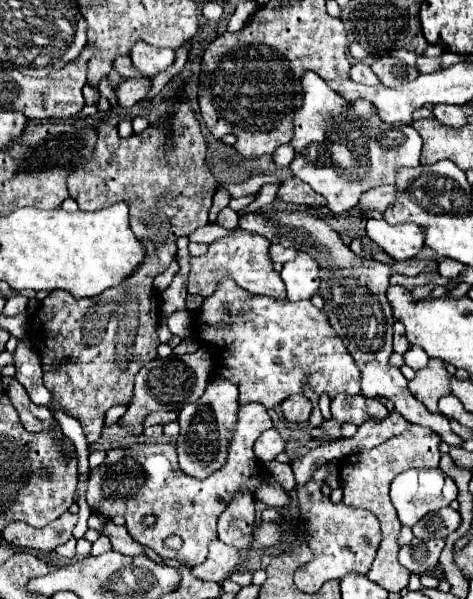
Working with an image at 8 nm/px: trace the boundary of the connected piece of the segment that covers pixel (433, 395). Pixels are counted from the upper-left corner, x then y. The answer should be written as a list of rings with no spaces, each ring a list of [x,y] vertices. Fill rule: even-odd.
[[[430,359],[430,363],[416,373],[416,377],[408,383],[408,391],[426,405],[428,411],[438,413],[438,399],[450,395],[446,363],[440,359]]]

